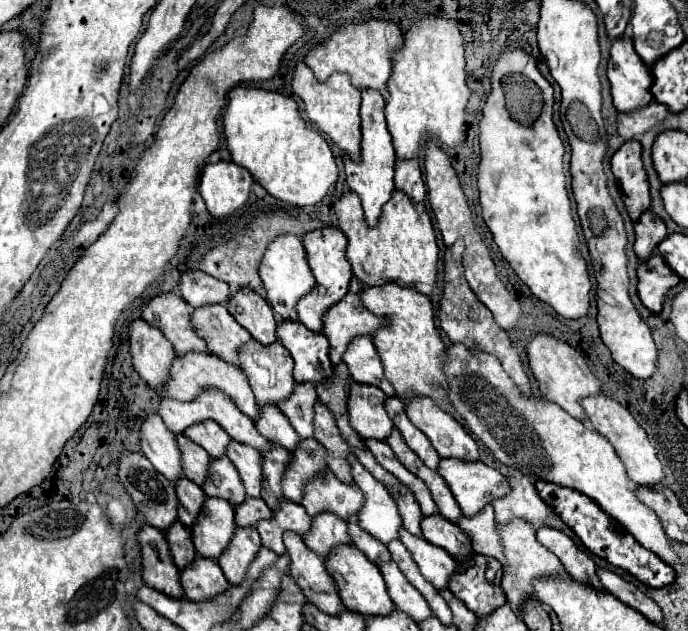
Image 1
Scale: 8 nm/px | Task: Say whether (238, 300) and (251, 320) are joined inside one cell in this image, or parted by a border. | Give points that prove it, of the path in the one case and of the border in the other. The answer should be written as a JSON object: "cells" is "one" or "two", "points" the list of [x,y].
{"cells":"one","points":[[249,311]]}

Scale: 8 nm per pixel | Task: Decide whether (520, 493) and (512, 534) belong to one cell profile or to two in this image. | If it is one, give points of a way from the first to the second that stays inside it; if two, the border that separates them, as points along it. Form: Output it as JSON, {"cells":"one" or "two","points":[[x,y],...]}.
{"cells":"two","points":[[498,524],[505,525],[506,522],[510,522],[511,519],[521,518],[524,519],[526,522],[532,523],[532,526],[536,528],[536,530]]}

